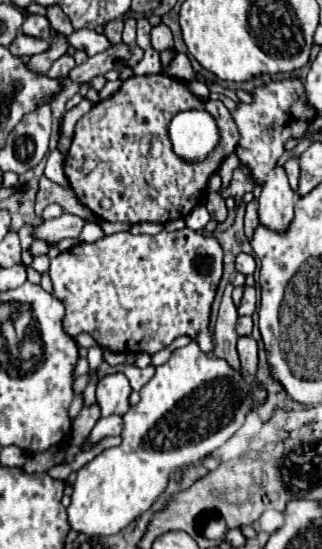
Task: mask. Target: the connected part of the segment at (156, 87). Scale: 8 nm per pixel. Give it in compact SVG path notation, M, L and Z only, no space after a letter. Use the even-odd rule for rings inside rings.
M164 72L160 74L148 74L148 76L132 76L128 80L122 82L120 90L110 96L108 100L102 100L98 104L92 106L92 110L88 114L84 114L78 122L76 122L76 132L72 138L72 146L70 152L66 156L66 164L64 164L64 172L68 176L68 182L72 186L72 190L76 192L78 200L88 206L98 218L106 220L106 222L126 222L126 224L140 224L140 222L160 222L166 224L170 220L176 218L186 218L198 204L204 202L206 196L206 188L208 188L208 180L214 174L216 168L220 168L222 160L232 154L238 146L238 126L234 124L234 118L230 114L230 110L220 100L198 100L188 84L184 80L178 80L174 76L168 76ZM180 110L206 110L214 116L220 130L222 130L222 142L220 146L204 160L194 164L184 164L170 148L170 140L168 140L168 122L170 118L180 112ZM148 134L156 134L162 140L162 156L160 158L148 158L144 154L140 154L140 138L148 136ZM102 196L108 196L112 200L112 208L110 210L102 210L100 208L100 200Z

